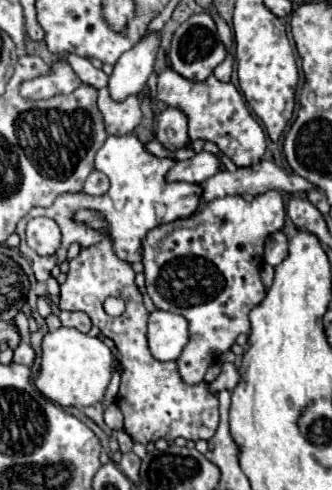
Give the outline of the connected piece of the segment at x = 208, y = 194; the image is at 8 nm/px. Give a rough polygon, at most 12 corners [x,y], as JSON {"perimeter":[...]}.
{"perimeter":[[268,160],[220,172],[202,202],[228,194],[308,192],[314,186]]}

